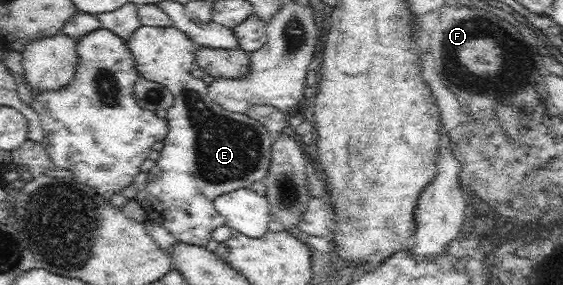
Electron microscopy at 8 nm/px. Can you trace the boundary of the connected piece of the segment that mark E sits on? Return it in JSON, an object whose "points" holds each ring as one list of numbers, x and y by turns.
{"points":[[141,26,126,40,126,45,135,59,138,75,166,86,175,99,173,106,166,110,168,133,164,138,159,159,148,172,145,188,137,193,135,199,142,205,148,222,166,228,179,243,203,247,212,240,213,230,223,226,225,222,214,207,214,198,240,188,249,188,253,182,262,181,267,176,271,164,273,136,258,120,247,114,229,112,209,98,208,85,196,72,196,46,182,31,173,26]]}

